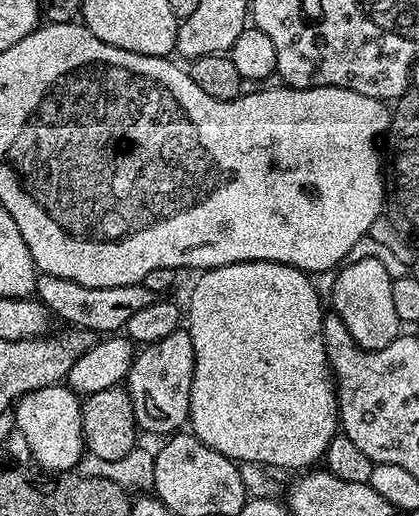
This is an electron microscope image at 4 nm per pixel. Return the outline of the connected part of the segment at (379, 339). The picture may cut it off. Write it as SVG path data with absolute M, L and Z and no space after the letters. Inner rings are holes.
M377 256L358 258L347 261L333 275L334 306L333 313L344 320L352 340L365 350L388 348L392 340L400 337L400 323L396 316L396 308L392 308L392 279L390 273L380 264ZM339 273L339 274L338 274ZM338 274L338 275L337 275Z

